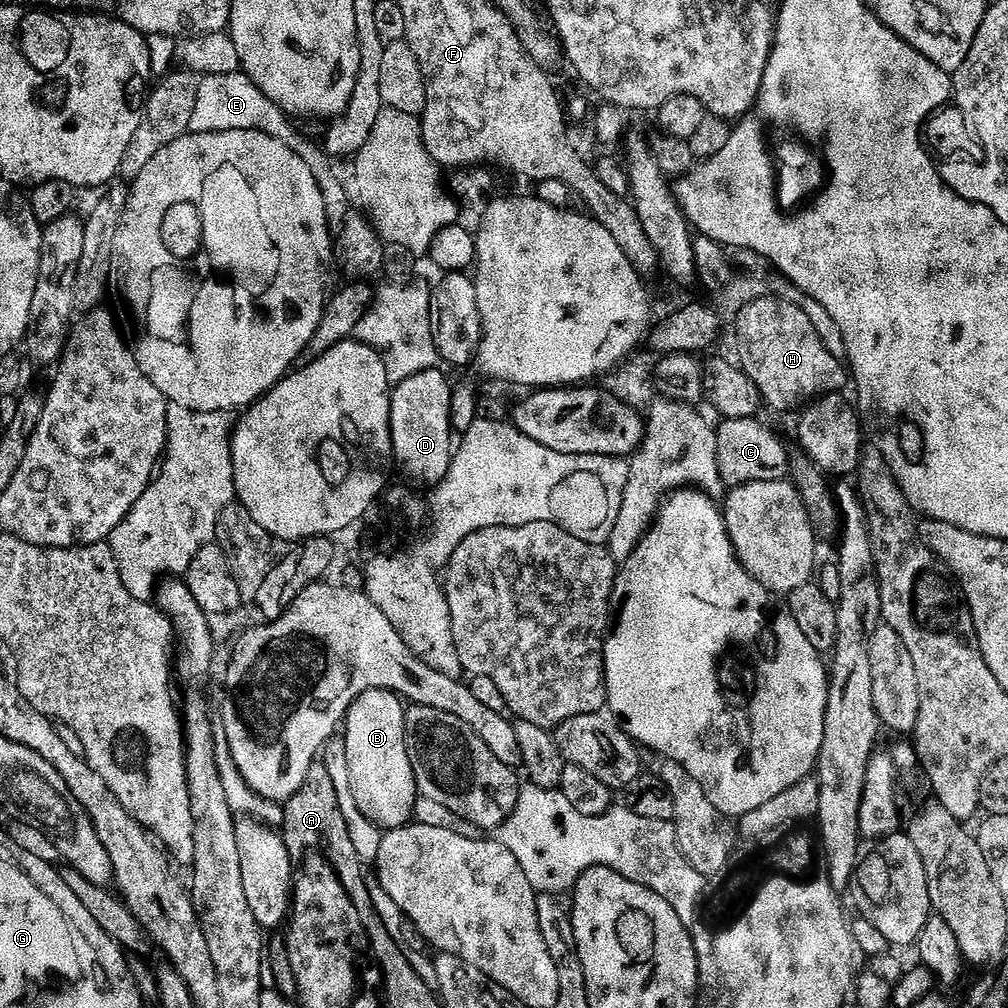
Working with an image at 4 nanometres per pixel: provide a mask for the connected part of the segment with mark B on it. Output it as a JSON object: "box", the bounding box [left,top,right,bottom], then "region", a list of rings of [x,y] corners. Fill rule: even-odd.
{"box":[342,688,418,830],"region":[[[375,688],[353,702],[342,725],[352,797],[364,817],[381,830],[405,828],[416,815],[418,793],[414,766],[406,750],[405,711],[405,701],[396,693]]]}

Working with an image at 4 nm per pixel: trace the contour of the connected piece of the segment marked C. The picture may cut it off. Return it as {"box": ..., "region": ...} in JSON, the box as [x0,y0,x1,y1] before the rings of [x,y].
{"box":[716,418,790,489],"region":[[[738,418],[737,420],[724,420],[716,428],[716,457],[720,477],[724,479],[729,489],[740,488],[750,482],[774,482],[783,480],[790,472],[790,452],[784,449],[784,444],[764,424],[759,424],[756,418]]]}

